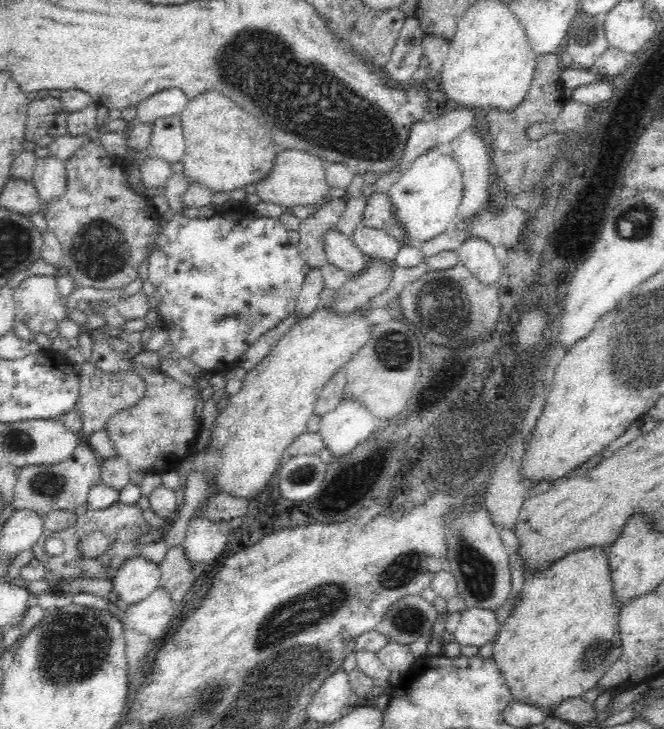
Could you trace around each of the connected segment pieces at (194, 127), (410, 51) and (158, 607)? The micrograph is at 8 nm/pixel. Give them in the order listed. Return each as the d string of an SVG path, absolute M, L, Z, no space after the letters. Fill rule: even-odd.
M218 90L216 92L202 92L196 100L189 100L188 105L180 114L184 142L185 155L183 163L183 173L190 182L197 182L206 188L216 192L234 191L239 188L248 188L249 184L257 183L260 179L266 178L274 166L279 146L274 144L270 131L264 128L254 116L244 112L238 104L222 96Z
M406 17L392 49L390 60L381 68L388 82L402 84L411 82L411 76L419 68L420 58L423 56L424 35L418 18Z
M162 587L146 600L129 605L125 611L119 610L112 602L108 602L107 607L112 615L125 622L132 630L148 635L152 641L167 633L170 621L180 608Z

